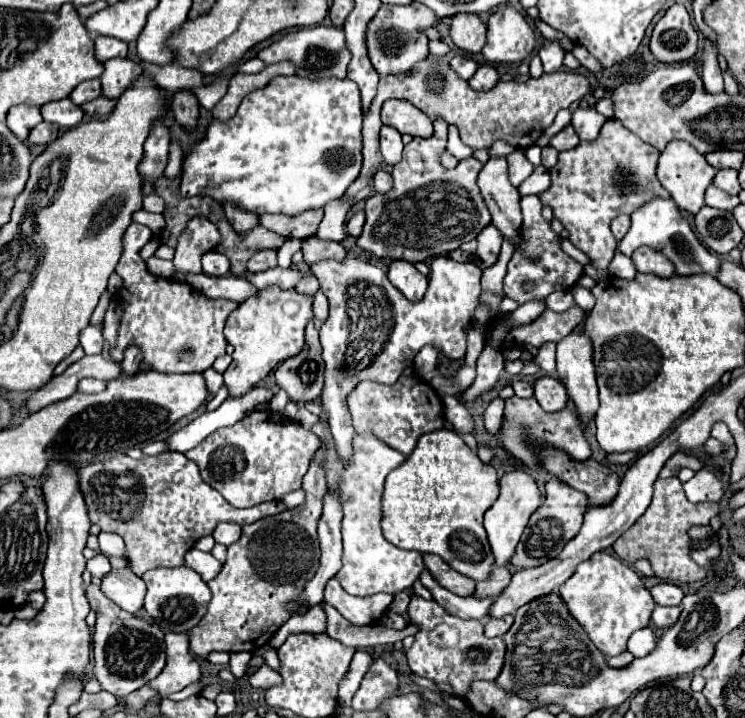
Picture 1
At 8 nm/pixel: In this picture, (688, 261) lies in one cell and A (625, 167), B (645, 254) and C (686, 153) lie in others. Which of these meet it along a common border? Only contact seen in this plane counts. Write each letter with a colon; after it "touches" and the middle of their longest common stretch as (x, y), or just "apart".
A: touches (648, 202)
B: touches (659, 252)
C: touches (677, 205)

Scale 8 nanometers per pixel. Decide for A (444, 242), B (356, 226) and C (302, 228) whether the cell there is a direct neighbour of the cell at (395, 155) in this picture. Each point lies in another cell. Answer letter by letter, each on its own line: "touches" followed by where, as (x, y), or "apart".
A: touches (401, 158)
B: apart
C: apart

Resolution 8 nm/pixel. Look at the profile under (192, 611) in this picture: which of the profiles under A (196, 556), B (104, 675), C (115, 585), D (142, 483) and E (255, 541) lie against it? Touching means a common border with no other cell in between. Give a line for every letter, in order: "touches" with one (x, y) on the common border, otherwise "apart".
A: touches (195, 572)
B: touches (155, 623)
C: touches (145, 593)
D: touches (162, 566)
E: touches (206, 606)

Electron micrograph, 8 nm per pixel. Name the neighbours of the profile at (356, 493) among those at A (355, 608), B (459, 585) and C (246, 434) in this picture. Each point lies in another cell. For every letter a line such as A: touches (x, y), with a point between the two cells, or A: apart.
A: touches (360, 595)
B: touches (423, 561)
C: touches (317, 436)

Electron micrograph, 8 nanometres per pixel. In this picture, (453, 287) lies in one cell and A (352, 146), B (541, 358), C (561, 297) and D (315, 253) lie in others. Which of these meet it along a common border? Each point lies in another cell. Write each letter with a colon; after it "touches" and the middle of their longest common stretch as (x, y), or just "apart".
A: apart
B: apart
C: apart
D: touches (329, 258)

